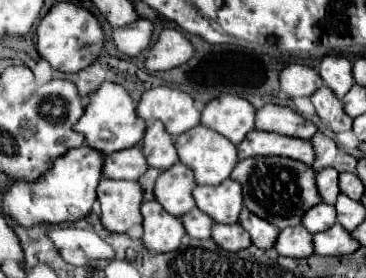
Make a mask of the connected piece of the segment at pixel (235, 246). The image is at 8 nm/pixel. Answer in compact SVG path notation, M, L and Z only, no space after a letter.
M214 224L212 226L212 240L226 252L238 252L244 250L246 246L250 246L250 236L246 234L246 230L242 230L242 226L238 224Z

